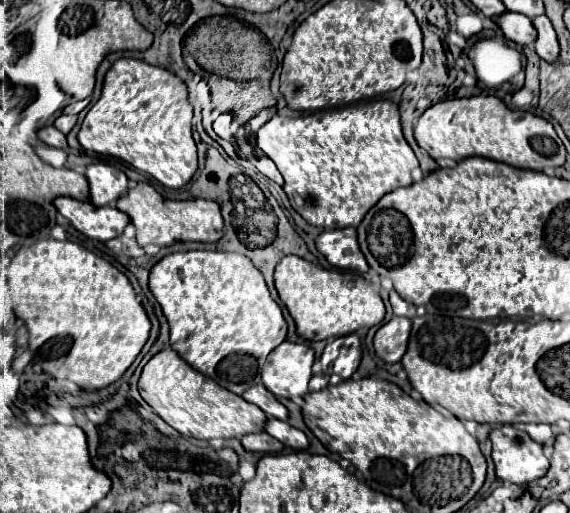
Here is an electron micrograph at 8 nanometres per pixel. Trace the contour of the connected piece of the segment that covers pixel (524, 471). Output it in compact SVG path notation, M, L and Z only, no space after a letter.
M502 425L490 431L490 441L498 479L524 485L548 473L550 459L544 455L544 445L530 439L526 431Z

